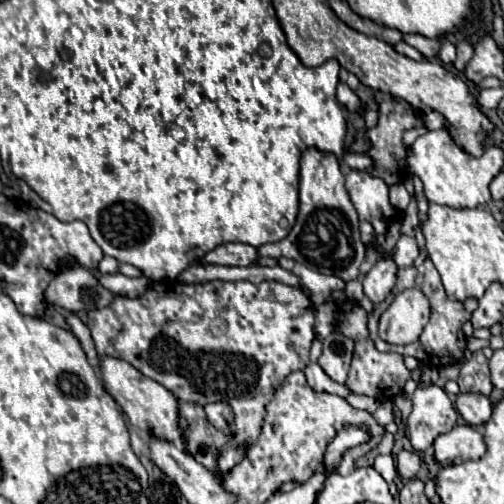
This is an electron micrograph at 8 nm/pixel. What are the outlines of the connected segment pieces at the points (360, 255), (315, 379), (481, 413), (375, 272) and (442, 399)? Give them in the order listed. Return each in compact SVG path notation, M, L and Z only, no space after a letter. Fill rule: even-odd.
M307 150L303 154L297 222L285 236L285 240L279 240L273 246L277 246L279 256L293 258L309 270L337 276L343 282L359 278L359 266L365 258L365 246L359 238L357 212L343 186L343 174L339 170L337 156L315 150Z
M309 362L309 364L307 364L305 376L307 376L309 386L311 386L313 390L317 390L317 392L329 392L329 394L337 394L337 396L343 396L343 398L345 398L347 394L351 394L347 386L337 384L335 380L331 380L317 362Z
M461 392L457 394L455 406L463 420L471 426L483 426L491 416L491 400L485 394L473 394L473 392Z
M383 258L379 260L365 276L363 276L363 290L365 296L373 302L379 304L387 298L387 294L393 290L395 286L395 272L397 272L397 264L391 258Z
M431 384L417 388L413 394L413 410L407 418L407 434L417 452L433 446L441 432L449 432L457 424L457 410L443 388Z

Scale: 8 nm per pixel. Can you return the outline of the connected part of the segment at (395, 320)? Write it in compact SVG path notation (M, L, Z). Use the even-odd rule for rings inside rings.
M411 288L399 292L379 318L379 334L391 344L411 344L429 320L429 304L423 292Z

